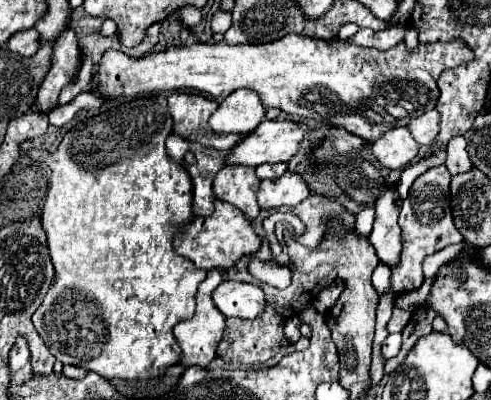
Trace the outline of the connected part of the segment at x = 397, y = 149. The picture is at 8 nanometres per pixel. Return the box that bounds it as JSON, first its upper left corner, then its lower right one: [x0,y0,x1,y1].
[372,127,420,169]

